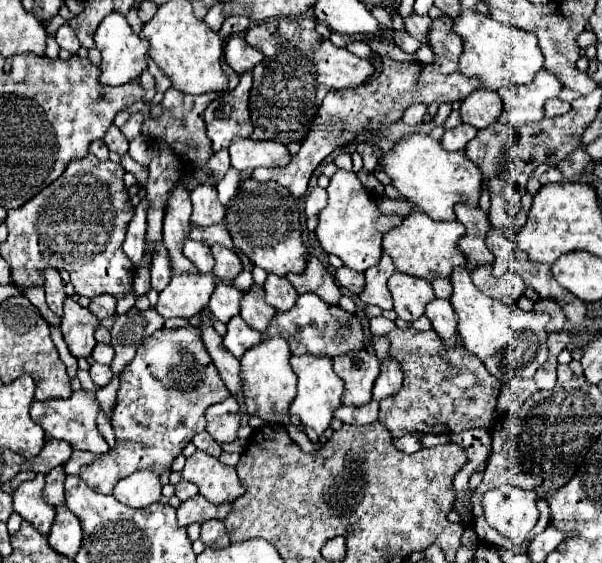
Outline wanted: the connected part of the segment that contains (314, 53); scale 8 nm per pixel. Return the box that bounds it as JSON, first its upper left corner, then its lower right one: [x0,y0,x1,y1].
[244,17,374,143]

